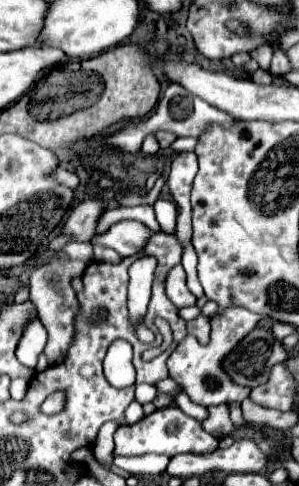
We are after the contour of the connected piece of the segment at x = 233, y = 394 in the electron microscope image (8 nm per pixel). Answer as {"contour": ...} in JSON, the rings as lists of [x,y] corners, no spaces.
{"contour":[[[226,307],[218,315],[212,315],[210,317],[210,323],[212,323],[210,343],[208,345],[202,345],[193,335],[188,334],[176,349],[174,349],[174,353],[170,355],[170,359],[167,360],[170,378],[183,388],[191,401],[204,407],[210,405],[216,406],[224,402],[225,404],[232,402],[241,403],[249,397],[251,389],[248,387],[240,387],[240,385],[232,383],[228,377],[222,375],[222,371],[220,371],[222,369],[222,359],[262,319],[266,319],[266,315],[248,311],[244,307]]]}

